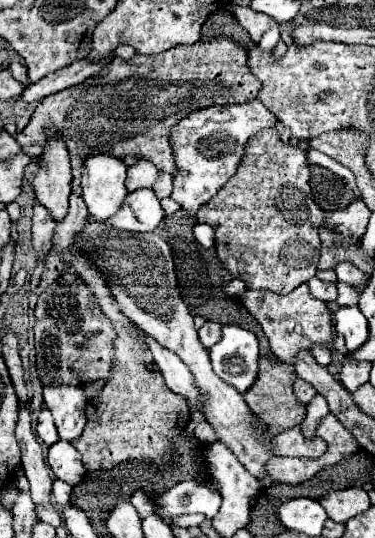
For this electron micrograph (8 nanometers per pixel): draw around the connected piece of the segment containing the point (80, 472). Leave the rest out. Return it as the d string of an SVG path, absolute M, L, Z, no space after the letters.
M58 441L48 451L48 465L52 467L54 475L68 485L78 485L84 479L84 465L80 459L80 453L66 441Z

